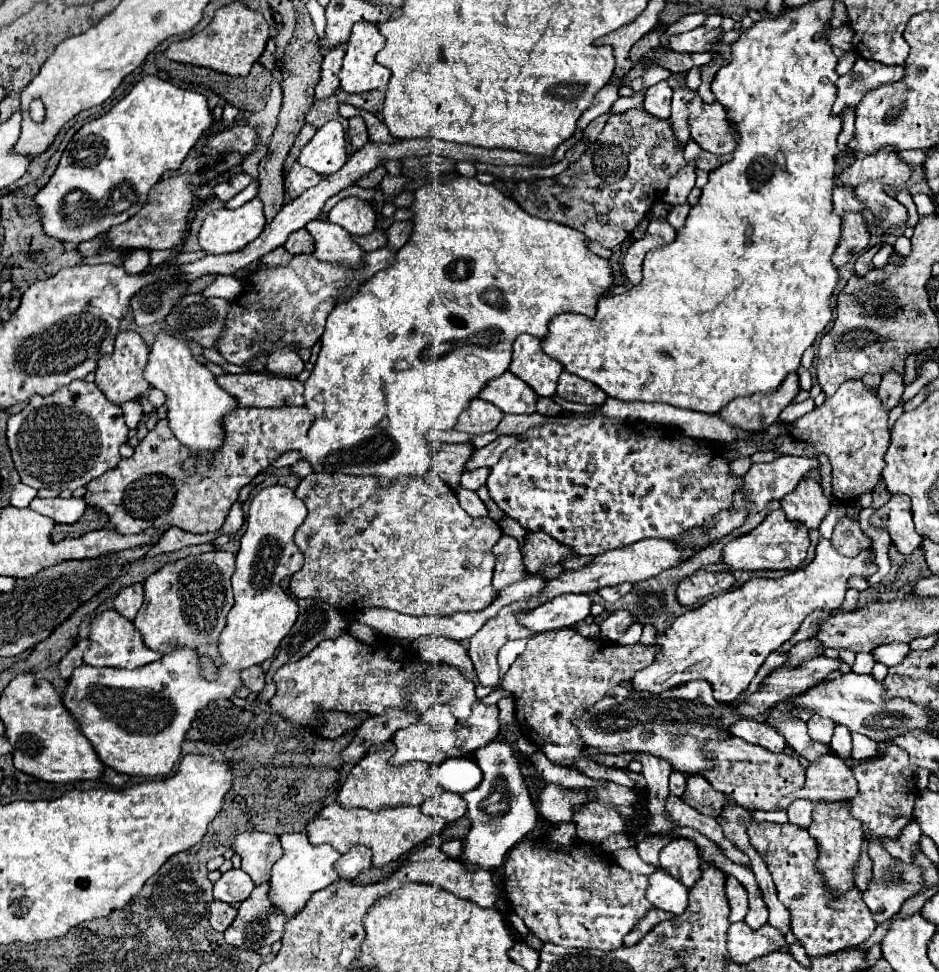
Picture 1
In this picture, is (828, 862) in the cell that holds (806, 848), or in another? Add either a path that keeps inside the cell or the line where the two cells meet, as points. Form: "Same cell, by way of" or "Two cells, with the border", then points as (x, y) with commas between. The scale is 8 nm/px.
Two cells, with the border (807, 829), (810, 836), (817, 842), (818, 857), (815, 865), (817, 873), (821, 874), (821, 879), (825, 881), (825, 887), (829, 890)

